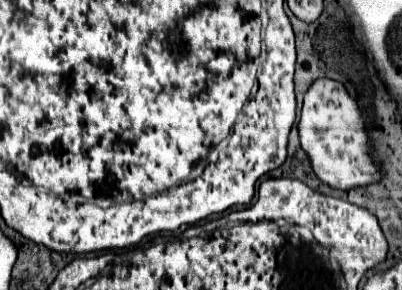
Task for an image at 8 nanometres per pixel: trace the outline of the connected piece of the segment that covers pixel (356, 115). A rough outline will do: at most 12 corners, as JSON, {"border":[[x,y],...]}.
{"border":[[314,81],[298,131],[322,183],[380,179],[360,109],[338,81]]}

